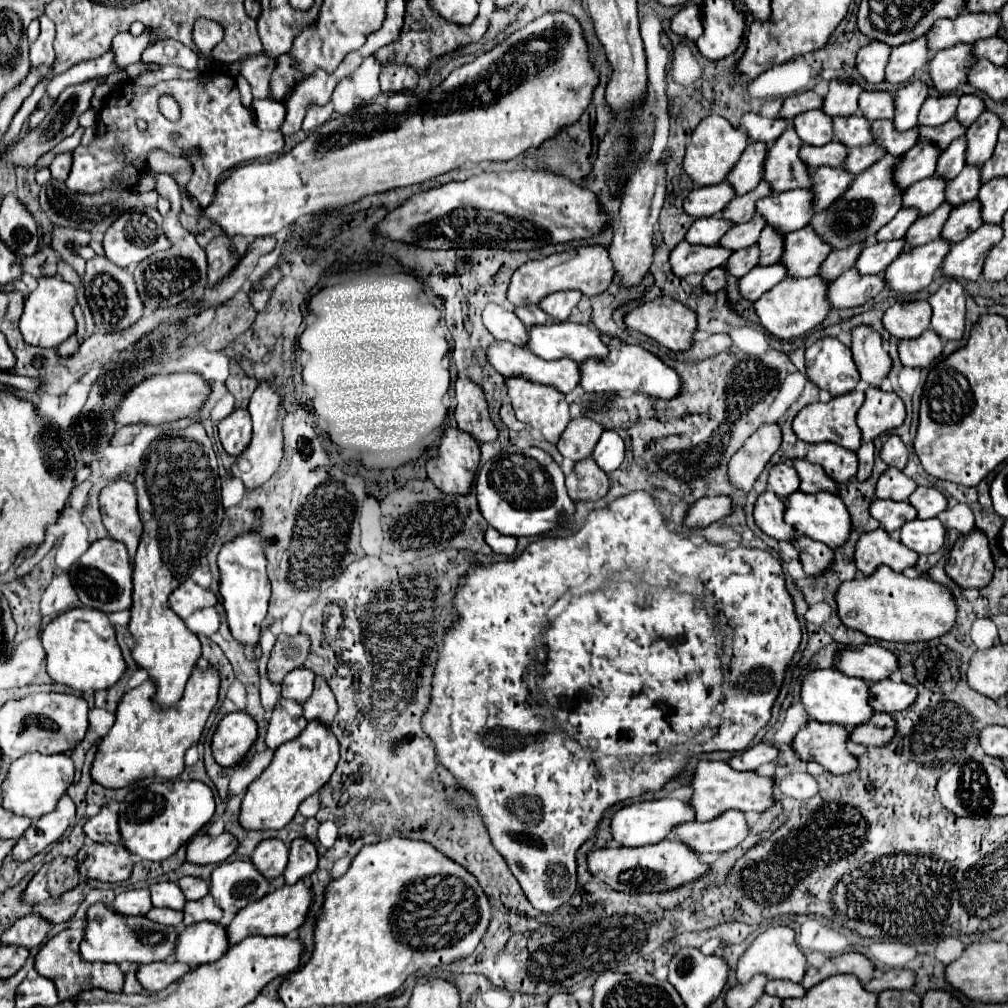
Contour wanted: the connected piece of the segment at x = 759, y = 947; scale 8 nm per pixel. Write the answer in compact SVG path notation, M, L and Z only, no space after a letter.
M772 926L766 932L762 932L752 944L750 948L744 952L744 956L738 960L738 968L736 968L736 978L740 984L750 982L750 978L754 974L766 974L770 980L792 980L792 982L802 982L804 972L808 968L806 956L802 954L802 950L796 946L796 932L790 926Z

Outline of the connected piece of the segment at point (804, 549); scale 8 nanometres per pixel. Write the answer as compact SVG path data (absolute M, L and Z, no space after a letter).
M798 536L792 540L792 546L800 554L800 564L806 576L818 576L832 564L834 554L828 546L822 546L822 542L814 542L812 538Z

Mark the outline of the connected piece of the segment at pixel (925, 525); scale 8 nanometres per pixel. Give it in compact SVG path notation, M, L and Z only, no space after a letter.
M938 518L910 520L900 528L900 542L918 554L934 554L944 544L944 526Z

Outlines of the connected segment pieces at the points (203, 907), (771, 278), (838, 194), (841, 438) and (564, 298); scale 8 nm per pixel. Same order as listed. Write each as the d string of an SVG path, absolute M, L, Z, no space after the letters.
M204 896L202 900L196 900L196 902L186 902L186 906L184 906L182 926L190 926L196 922L220 924L220 920L222 920L222 908L216 906L214 898L210 898L210 896Z
M776 262L774 266L756 266L746 276L740 278L740 292L750 302L758 300L764 292L774 288L778 282L786 278L786 266L780 266L782 262Z
M822 166L818 170L812 172L814 178L814 208L826 210L830 208L838 198L842 198L842 194L846 192L846 186L850 186L850 182L854 182L856 174L850 174L846 168L832 168L832 166Z
M852 390L844 396L836 396L826 404L822 404L822 402L808 404L798 412L798 416L792 422L792 428L794 428L796 436L808 444L834 442L834 444L840 444L840 446L856 452L862 444L862 434L860 434L860 428L856 424L856 414L858 414L862 404L864 404L864 392L860 392L860 390Z
M564 290L564 292L554 292L554 294L548 294L542 302L540 302L540 308L550 314L552 318L556 320L568 320L572 308L580 302L584 294L578 294L576 290Z

